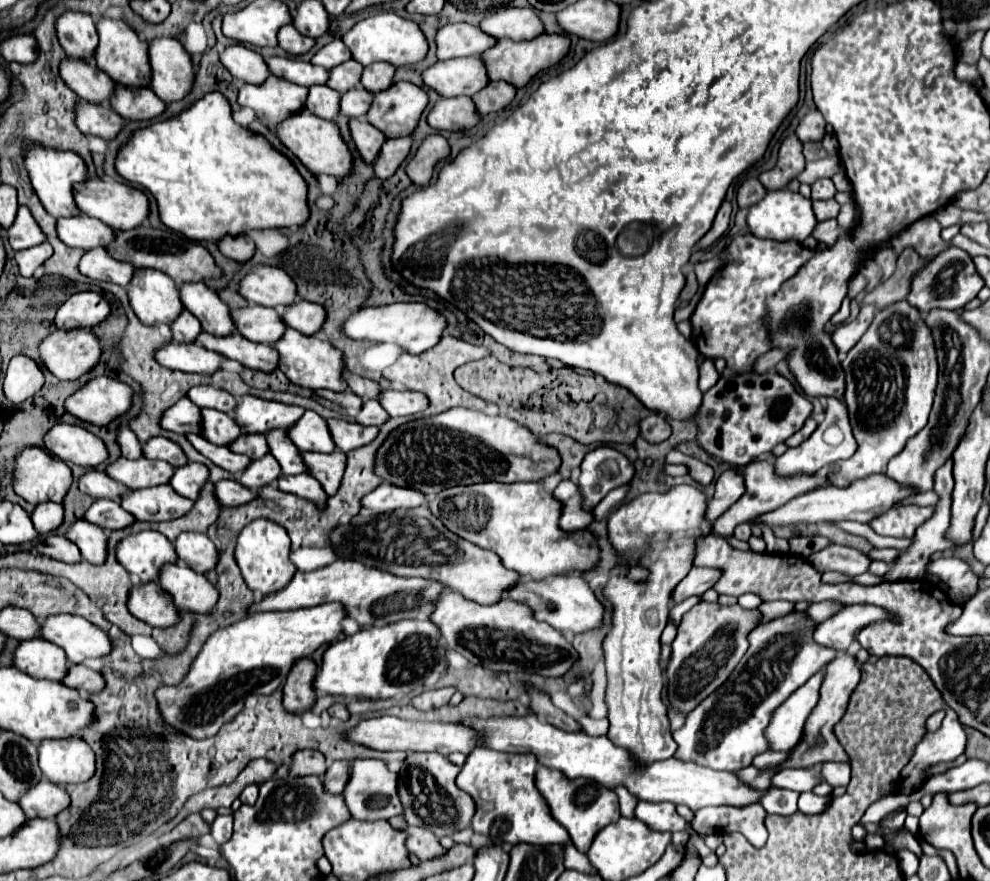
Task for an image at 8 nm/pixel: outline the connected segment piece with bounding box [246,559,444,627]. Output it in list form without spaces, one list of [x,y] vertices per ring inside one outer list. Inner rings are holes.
[[[334,561],[326,567],[314,569],[314,571],[296,571],[292,581],[276,591],[268,593],[262,599],[248,605],[248,613],[258,611],[286,611],[286,609],[300,609],[300,607],[314,607],[320,603],[338,601],[344,605],[346,615],[354,619],[362,627],[374,625],[378,619],[378,625],[396,623],[402,619],[428,619],[430,609],[434,609],[434,601],[438,599],[438,593],[442,593],[442,585],[430,581],[430,579],[418,579],[418,577],[396,577],[392,573],[370,569],[358,561]]]

